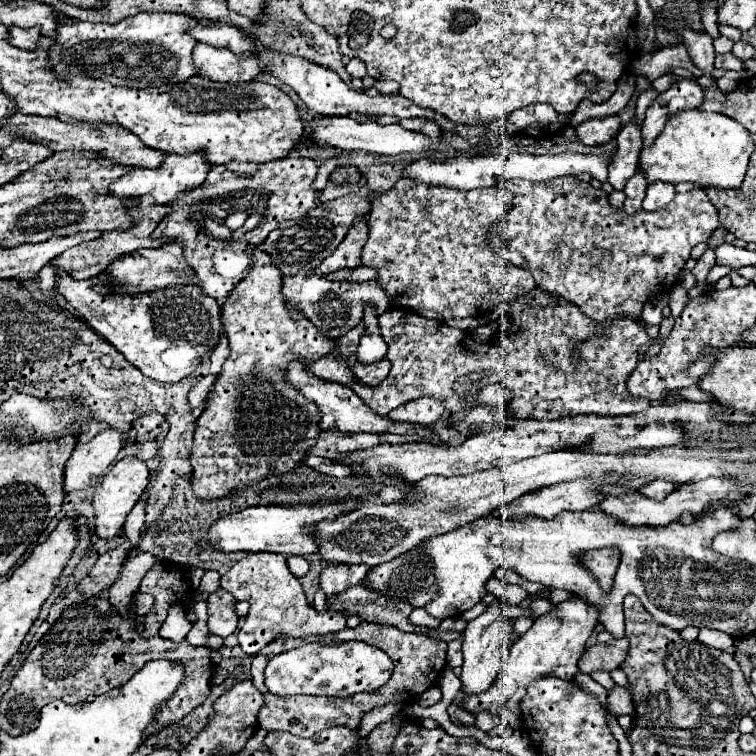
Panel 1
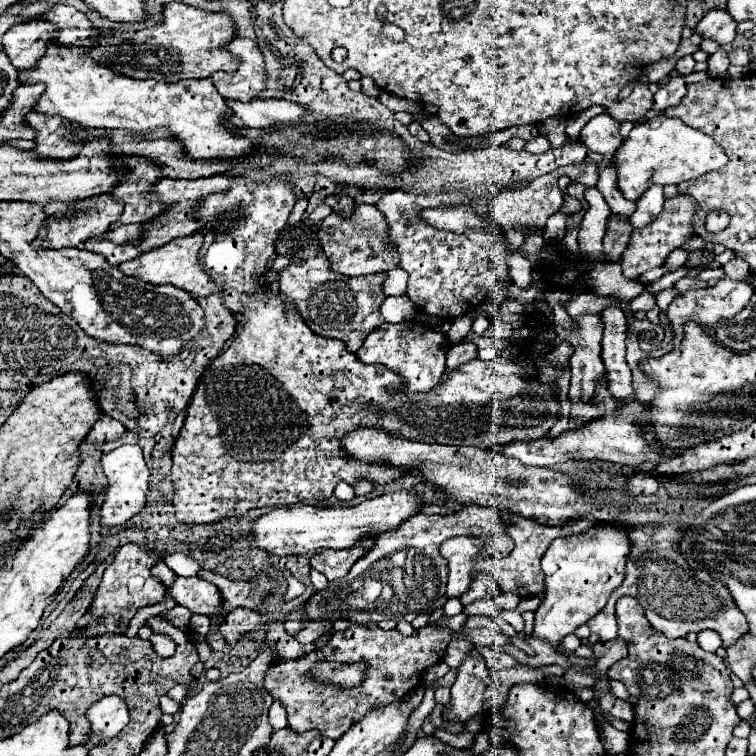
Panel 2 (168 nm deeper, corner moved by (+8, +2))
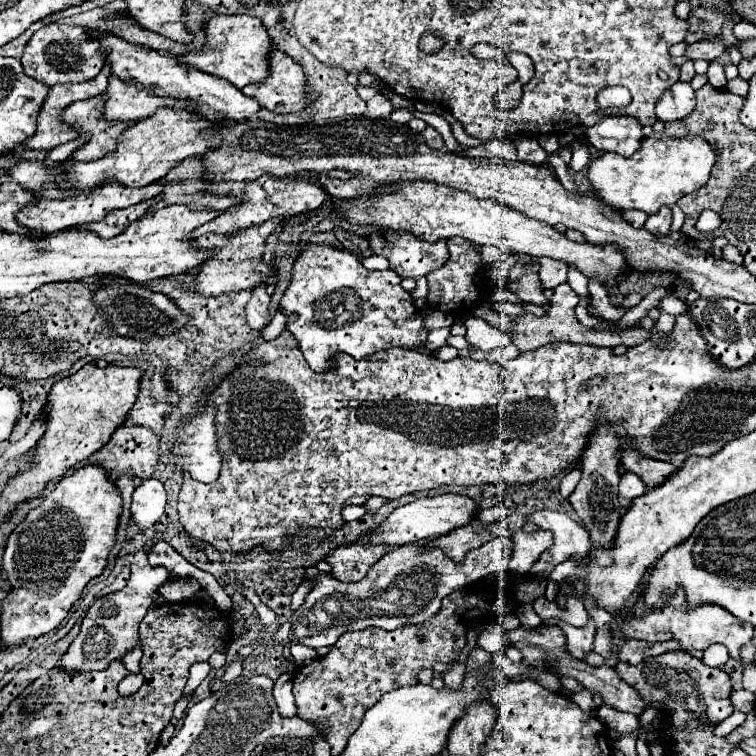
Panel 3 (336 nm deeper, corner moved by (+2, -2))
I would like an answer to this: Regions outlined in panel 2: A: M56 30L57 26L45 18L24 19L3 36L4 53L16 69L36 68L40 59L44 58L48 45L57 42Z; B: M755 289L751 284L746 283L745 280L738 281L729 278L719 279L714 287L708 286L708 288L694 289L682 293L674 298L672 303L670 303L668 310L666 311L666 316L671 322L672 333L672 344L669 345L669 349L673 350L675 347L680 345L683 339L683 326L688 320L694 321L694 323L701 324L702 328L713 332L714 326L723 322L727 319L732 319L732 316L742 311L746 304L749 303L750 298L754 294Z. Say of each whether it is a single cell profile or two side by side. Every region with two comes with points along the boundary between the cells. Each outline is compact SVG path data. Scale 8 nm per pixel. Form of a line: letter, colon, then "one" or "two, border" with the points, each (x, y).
A: one
B: one

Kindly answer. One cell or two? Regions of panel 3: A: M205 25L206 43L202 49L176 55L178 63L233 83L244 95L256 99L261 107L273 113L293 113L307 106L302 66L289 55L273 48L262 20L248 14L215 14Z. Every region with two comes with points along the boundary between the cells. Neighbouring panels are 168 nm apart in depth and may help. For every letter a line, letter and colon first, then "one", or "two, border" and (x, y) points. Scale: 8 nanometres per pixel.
A: two, border (273, 49), (266, 56), (266, 77), (261, 81), (247, 84), (241, 90)

